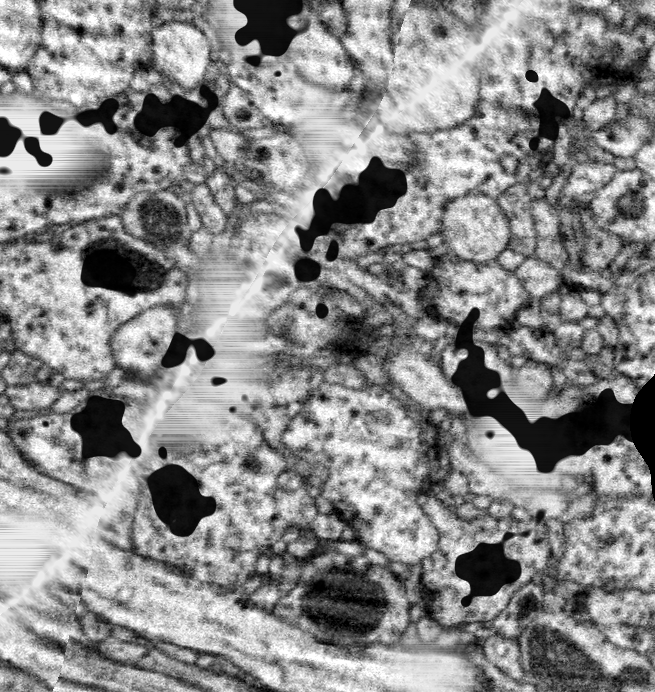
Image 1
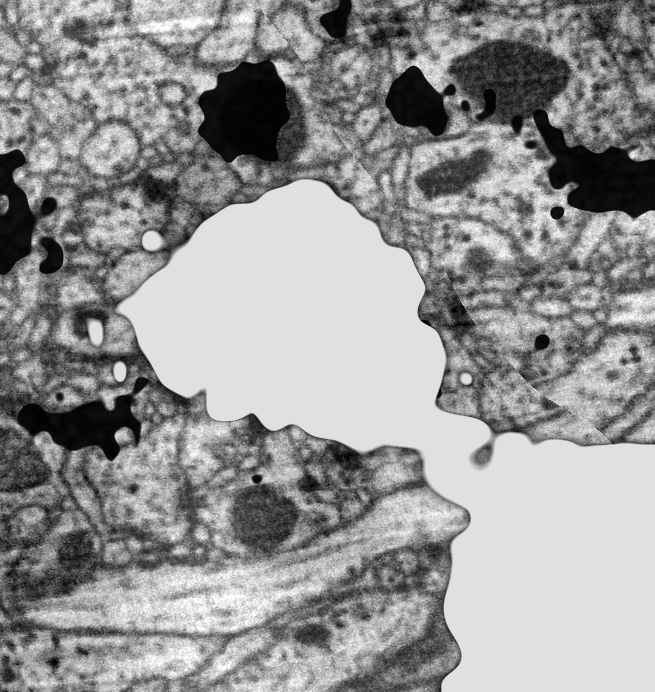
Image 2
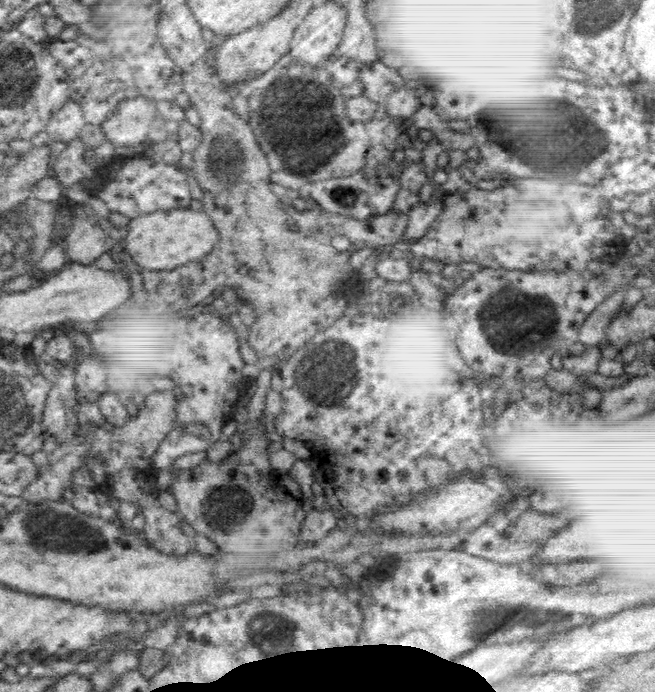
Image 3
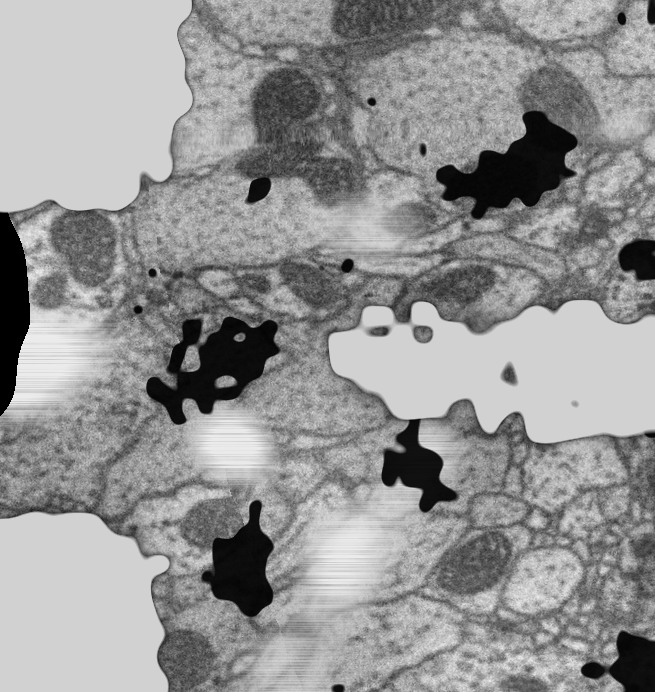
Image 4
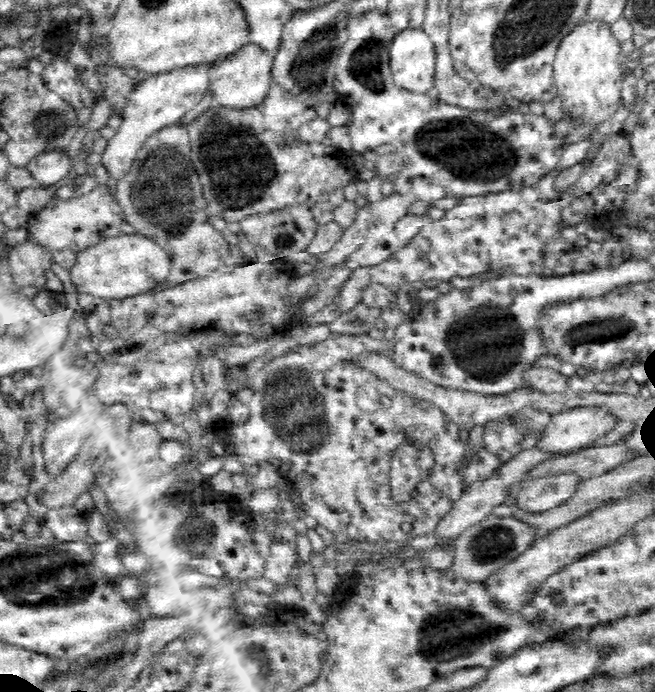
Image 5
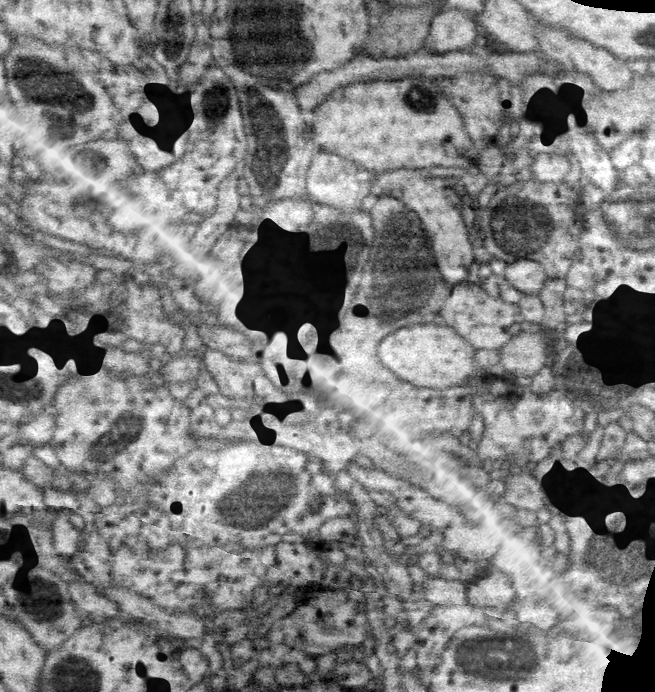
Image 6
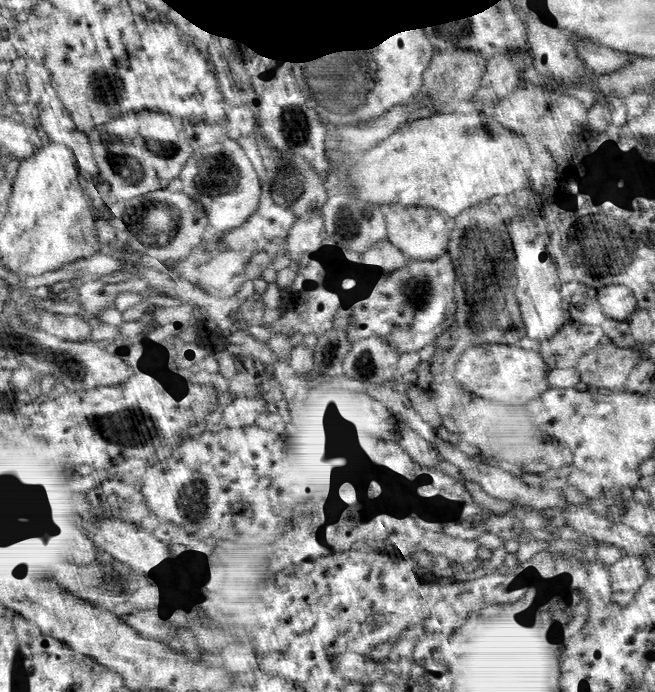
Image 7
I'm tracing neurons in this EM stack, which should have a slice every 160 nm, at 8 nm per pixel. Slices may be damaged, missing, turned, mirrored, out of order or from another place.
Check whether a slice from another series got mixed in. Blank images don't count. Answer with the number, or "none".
4

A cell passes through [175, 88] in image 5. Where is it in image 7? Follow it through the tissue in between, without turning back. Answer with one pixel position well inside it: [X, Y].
[536, 290]

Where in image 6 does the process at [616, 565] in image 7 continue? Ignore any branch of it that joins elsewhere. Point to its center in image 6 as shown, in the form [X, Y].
[492, 589]

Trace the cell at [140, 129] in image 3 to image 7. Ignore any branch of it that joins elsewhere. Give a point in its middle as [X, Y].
[616, 302]

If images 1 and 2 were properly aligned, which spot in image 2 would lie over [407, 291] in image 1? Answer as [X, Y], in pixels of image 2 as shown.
[192, 201]

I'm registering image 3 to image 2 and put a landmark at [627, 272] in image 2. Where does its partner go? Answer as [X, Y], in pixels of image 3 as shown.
[650, 348]

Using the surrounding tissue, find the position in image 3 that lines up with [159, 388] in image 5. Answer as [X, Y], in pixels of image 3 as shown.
[190, 363]

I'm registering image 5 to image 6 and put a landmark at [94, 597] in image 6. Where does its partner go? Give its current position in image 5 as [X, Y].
[428, 540]

